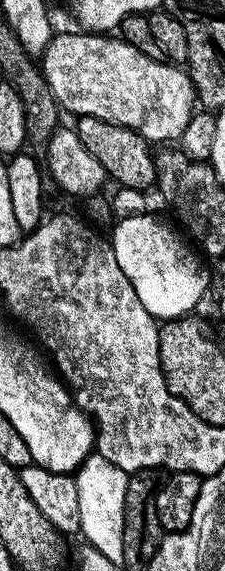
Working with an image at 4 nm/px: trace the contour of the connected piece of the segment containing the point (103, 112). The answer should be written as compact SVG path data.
M78 32L82 34L62 34L55 33L54 37L46 45L46 51L40 55L40 69L42 75L46 77L48 88L54 93L54 98L58 102L59 107L63 111L71 110L74 116L96 116L105 122L112 124L120 124L132 128L139 136L145 138L151 144L157 142L166 142L162 144L170 144L173 138L178 138L190 126L190 117L194 114L194 106L196 107L196 95L194 93L194 84L190 80L190 75L185 69L179 68L174 64L167 64L165 61L157 62L148 56L144 56L144 52L140 52L136 48L132 48L132 44L122 41L118 36L107 36L102 32Z

